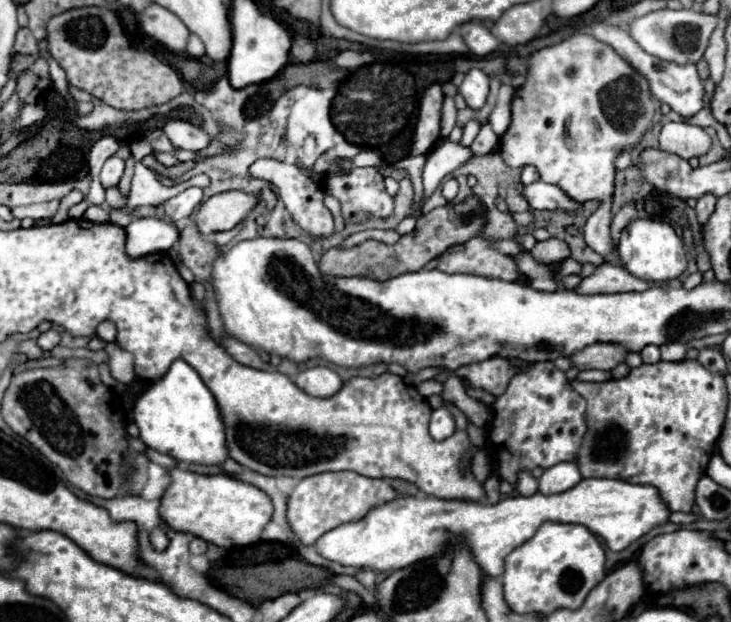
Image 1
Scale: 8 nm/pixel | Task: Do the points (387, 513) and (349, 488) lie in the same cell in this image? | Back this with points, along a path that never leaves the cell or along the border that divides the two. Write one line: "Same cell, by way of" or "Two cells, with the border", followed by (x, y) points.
Two cells, with the border (314, 545), (317, 539), (327, 533), (327, 531), (349, 521), (358, 521), (364, 517), (364, 514), (368, 513), (369, 509), (393, 500), (398, 494)

